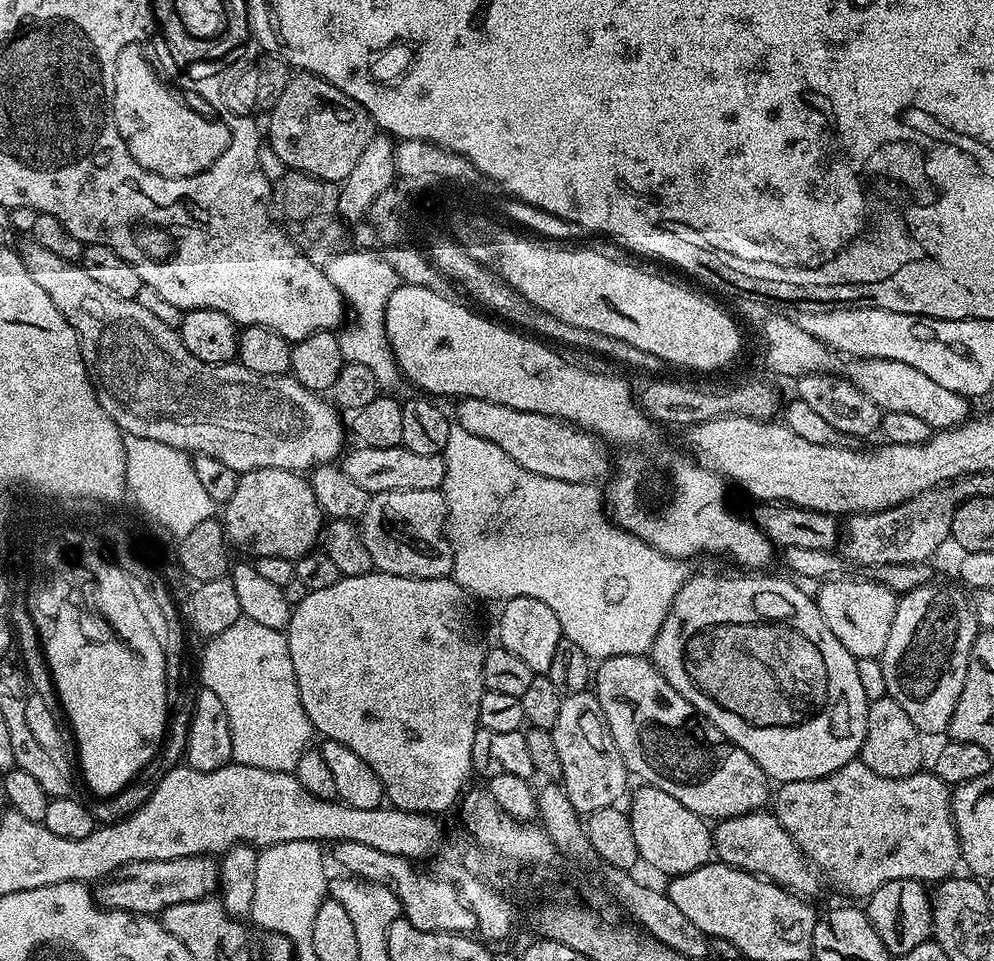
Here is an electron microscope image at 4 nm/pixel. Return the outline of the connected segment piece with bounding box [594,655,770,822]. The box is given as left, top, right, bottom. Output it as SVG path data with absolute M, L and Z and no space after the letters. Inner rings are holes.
M647 655L615 656L599 661L594 668L594 691L610 734L618 746L618 754L622 754L622 762L635 779L637 776L644 784L666 790L666 794L670 794L670 798L678 798L686 810L694 810L694 814L712 822L759 812L767 805L764 804L767 800L769 803L770 781L758 762L754 762L746 750L729 744L698 709L690 706L690 702L686 702L686 698L682 698L666 678L662 678Z

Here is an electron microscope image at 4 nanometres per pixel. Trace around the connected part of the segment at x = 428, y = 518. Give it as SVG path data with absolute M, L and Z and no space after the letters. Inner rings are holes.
M390 490L369 499L358 521L375 571L414 578L451 577L452 543L446 531L446 502L440 490Z

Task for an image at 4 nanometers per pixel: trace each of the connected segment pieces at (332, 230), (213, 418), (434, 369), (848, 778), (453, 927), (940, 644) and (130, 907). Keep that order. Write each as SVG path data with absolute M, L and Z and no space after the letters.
M285 171L282 178L272 184L270 208L277 224L296 244L306 258L324 266L332 256L345 247L345 221L340 219L337 185L330 180L323 180L305 172Z
M34 242L27 243L22 246L19 245L20 261L26 266L30 278L34 278L34 282L38 282L38 286L42 286L42 290L46 290L46 294L50 294L50 302L54 302L54 306L58 306L62 318L66 318L66 322L70 322L70 326L74 326L74 330L78 334L82 358L86 362L88 377L94 386L98 402L102 406L102 410L106 410L106 414L110 414L110 418L120 427L121 432L138 438L154 438L154 442L166 442L166 446L174 446L178 450L189 454L218 458L218 462L230 466L230 470L241 474L259 468L281 468L282 470L303 473L305 470L317 468L320 464L335 461L337 459L335 456L338 455L337 457L339 457L345 451L344 432L346 436L346 428L345 425L344 428L340 425L341 413L323 395L312 392L288 374L283 376L254 374L254 370L246 370L239 362L203 364L201 360L194 358L194 354L190 354L190 350L186 350L179 331L166 326L166 322L154 318L154 314L150 314L150 310L146 310L146 306L142 306L139 299L118 298L114 294L110 294L110 290L98 286L98 282L92 281L90 274L86 274L86 270L82 270L79 263L66 258L58 258L58 254L46 250L46 246L38 246Z
M401 283L394 294L391 294L385 310L385 330L393 358L409 385L417 384L424 391L421 393L432 398L456 396L455 398L489 400L495 404L505 404L514 410L557 416L585 432L599 436L609 445L617 444L620 448L640 444L651 434L653 421L634 403L634 392L628 389L626 381L619 380L616 376L607 376L604 372L579 368L566 357L559 356L555 347L531 335L521 334L487 315L475 316L470 309L456 303L455 299L438 297L422 286L405 283Z
M857 758L834 770L834 774L802 782L786 782L777 789L774 792L774 815L786 834L790 834L809 864L825 877L828 875L834 887L852 896L867 898L874 894L874 890L886 886L886 882L895 880L947 880L961 863L960 839L952 821L950 788L931 770L921 770L906 778L882 778L882 774L874 774L870 766Z
M342 840L333 843L331 848L332 860L344 871L341 873L367 880L370 884L386 886L386 890L390 890L400 900L403 919L418 926L418 930L461 934L476 932L476 916L468 909L467 902L453 881L439 875L427 876L424 872L416 872L417 865L407 856L382 854L382 850L374 850L374 846L362 846L362 842Z
M923 584L903 593L897 599L894 623L890 626L890 638L886 638L884 652L879 656L880 665L886 674L888 695L914 722L922 734L932 736L947 733L948 723L956 709L962 686L968 677L968 657L978 635L976 612L972 609L969 593L963 587L952 584Z
M187 856L169 860L139 860L130 862L111 872L103 880L94 884L94 899L101 908L118 908L122 912L137 914L159 914L178 902L194 902L209 899L218 888L218 864L215 859L206 856Z

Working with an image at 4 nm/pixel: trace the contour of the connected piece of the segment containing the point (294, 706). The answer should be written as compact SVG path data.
M241 618L234 622L234 626L222 630L222 634L211 637L205 644L208 645L200 656L199 683L214 690L222 706L226 706L226 718L230 718L233 761L246 766L258 766L258 770L295 773L298 758L309 751L311 744L308 743L314 737L314 729L298 694L287 635L278 630L270 630L270 626L261 626L259 622Z

